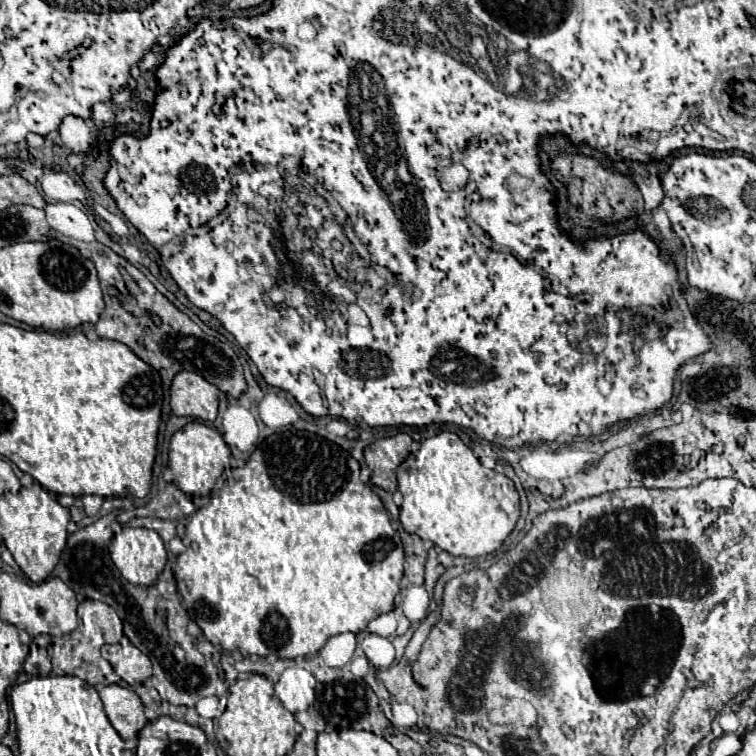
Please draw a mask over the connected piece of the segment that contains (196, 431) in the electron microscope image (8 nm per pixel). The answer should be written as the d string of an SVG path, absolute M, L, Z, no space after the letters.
M189 422L185 428L177 430L169 444L171 472L175 474L177 486L189 496L207 496L213 490L229 458L231 458L231 450L223 442L223 436L213 426L201 422Z

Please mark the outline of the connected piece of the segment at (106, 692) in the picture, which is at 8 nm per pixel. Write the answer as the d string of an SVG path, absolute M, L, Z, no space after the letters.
M109 684L99 692L99 696L105 704L109 722L123 740L135 738L139 730L147 724L147 718L143 714L143 702L131 688Z

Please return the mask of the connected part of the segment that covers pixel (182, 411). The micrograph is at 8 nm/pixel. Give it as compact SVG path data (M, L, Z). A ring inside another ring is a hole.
M181 370L171 384L171 410L175 416L191 416L213 422L219 408L219 390L195 372Z

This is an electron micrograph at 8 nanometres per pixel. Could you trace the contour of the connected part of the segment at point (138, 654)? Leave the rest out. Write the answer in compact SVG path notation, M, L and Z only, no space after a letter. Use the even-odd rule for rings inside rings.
M127 638L119 644L103 646L101 654L129 686L139 686L151 678L151 660Z

